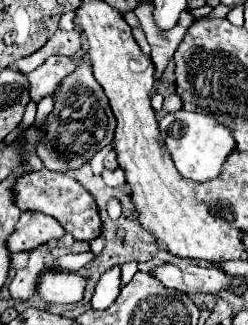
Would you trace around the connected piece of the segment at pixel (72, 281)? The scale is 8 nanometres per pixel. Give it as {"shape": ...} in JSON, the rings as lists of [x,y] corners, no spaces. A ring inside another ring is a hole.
{"shape":[[[45,271],[37,287],[39,297],[47,303],[79,303],[83,299],[85,279],[77,273]]]}

